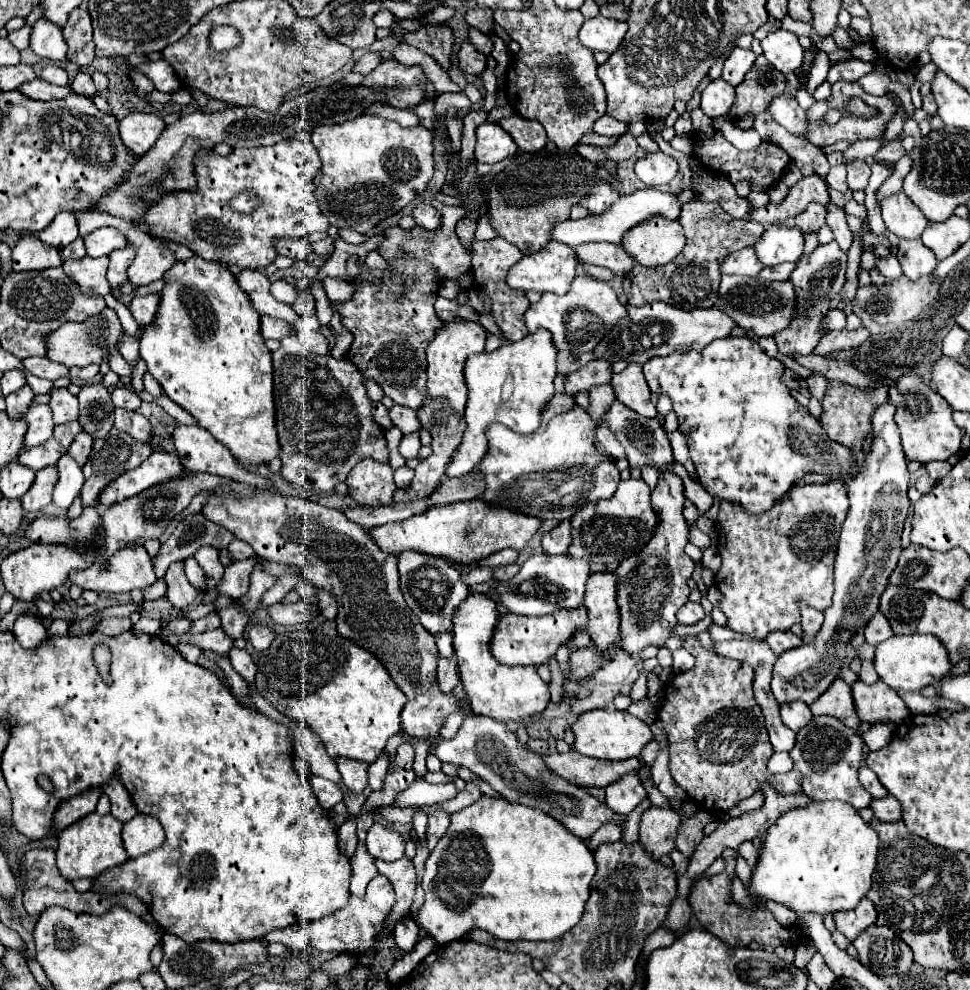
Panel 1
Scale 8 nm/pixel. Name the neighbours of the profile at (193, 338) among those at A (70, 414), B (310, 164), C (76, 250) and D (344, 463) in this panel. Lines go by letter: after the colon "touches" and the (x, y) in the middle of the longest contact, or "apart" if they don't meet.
A: apart
B: touches (211, 260)
C: apart
D: touches (274, 404)

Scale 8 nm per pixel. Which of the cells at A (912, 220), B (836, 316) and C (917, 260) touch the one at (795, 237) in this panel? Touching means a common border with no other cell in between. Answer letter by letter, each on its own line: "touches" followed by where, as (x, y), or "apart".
A: apart
B: apart
C: apart

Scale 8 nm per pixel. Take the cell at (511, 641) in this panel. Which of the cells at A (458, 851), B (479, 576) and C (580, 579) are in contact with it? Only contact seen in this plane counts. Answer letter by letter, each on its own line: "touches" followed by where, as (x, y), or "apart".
A: apart
B: apart
C: touches (543, 614)

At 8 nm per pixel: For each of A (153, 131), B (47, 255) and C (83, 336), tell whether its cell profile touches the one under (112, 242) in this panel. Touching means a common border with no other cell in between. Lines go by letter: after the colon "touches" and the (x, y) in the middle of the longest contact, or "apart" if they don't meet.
A: apart
B: apart
C: apart

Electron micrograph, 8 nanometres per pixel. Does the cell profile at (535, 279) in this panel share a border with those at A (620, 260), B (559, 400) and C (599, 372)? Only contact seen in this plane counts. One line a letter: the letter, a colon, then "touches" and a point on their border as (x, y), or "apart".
A: touches (575, 255)
B: apart
C: apart

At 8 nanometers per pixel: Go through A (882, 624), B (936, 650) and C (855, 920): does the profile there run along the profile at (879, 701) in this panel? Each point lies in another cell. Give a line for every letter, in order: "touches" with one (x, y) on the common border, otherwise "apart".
A: apart
B: touches (888, 685)
C: apart

